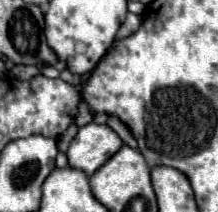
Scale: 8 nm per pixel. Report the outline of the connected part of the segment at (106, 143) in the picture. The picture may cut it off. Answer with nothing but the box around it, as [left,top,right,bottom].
[69,123,123,175]

